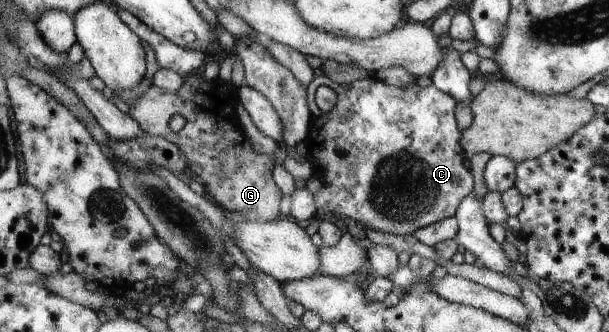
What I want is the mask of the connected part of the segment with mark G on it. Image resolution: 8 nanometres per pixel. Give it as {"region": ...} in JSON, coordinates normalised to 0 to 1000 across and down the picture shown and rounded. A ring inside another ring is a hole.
{"region":[[[332,214],[305,226],[300,238],[289,277],[250,253],[210,343],[228,367],[238,401],[269,413],[302,461],[307,503],[332,542],[340,590],[368,639],[406,666],[448,666],[460,654],[463,578],[447,542],[450,464],[420,461],[412,443],[414,431],[384,343],[384,313],[392,298],[384,259],[369,256],[361,235],[340,241]],[[286,343],[305,355],[305,373],[294,398],[282,395],[276,377]]]}

